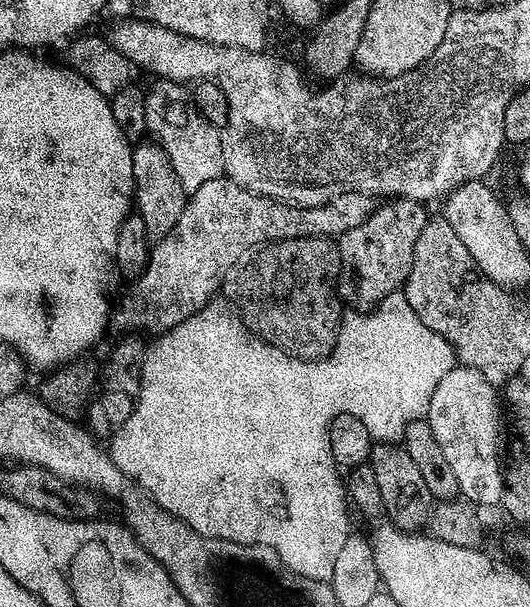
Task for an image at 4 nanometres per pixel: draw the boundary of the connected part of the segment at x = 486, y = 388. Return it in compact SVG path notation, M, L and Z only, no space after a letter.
M457 366L433 390L425 419L457 478L459 496L475 506L498 505L505 483L505 464L501 456L499 460L499 435L505 432L505 416L497 388L477 370Z

